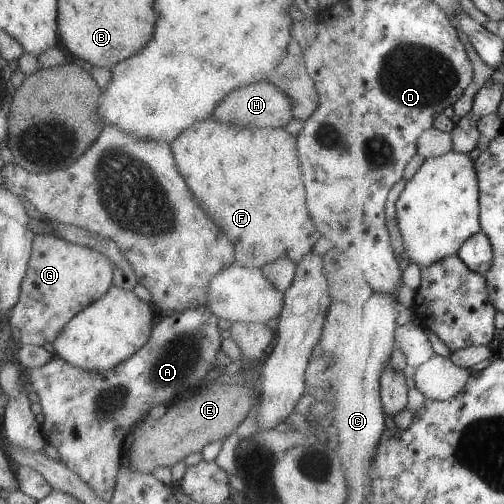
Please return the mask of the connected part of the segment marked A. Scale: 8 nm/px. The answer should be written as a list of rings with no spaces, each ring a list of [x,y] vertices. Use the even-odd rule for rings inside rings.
[[[205,305],[199,308],[181,310],[163,316],[151,328],[149,340],[128,360],[108,370],[83,371],[81,368],[65,363],[65,360],[51,356],[41,367],[23,369],[25,374],[24,390],[34,392],[39,397],[43,423],[42,435],[46,443],[55,447],[59,460],[80,480],[83,480],[99,498],[110,501],[115,487],[117,470],[121,467],[123,442],[154,404],[167,407],[171,400],[190,395],[197,390],[201,378],[214,366],[215,356],[220,350],[221,338],[217,328],[217,318],[207,310]]]

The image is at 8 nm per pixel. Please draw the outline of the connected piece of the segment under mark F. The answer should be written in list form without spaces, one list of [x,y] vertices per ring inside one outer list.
[[[208,118],[181,130],[179,135],[169,144],[169,148],[177,171],[185,182],[186,188],[191,192],[197,206],[227,234],[227,239],[231,240],[231,244],[233,244],[234,262],[240,266],[261,269],[265,264],[281,260],[281,258],[287,258],[293,264],[299,264],[299,260],[312,250],[313,244],[320,238],[319,232],[315,230],[315,226],[313,226],[313,222],[307,214],[307,208],[305,208],[305,190],[301,182],[301,166],[297,156],[295,137],[286,132],[284,128],[246,128],[233,124],[221,124],[217,120]]]

